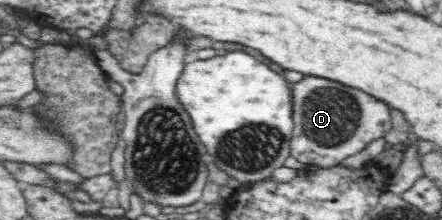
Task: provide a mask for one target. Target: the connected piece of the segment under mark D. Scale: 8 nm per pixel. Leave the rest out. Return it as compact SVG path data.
M305 77L304 81L294 83L294 133L292 134L292 157L295 157L300 163L306 165L319 165L321 168L338 165L343 159L346 159L346 157L350 157L351 155L362 151L370 142L374 141L374 139L384 137L384 133L387 133L391 129L390 112L388 111L388 105L362 91L358 91L358 89L342 87L338 85L338 83L330 83L329 80L318 77Z

